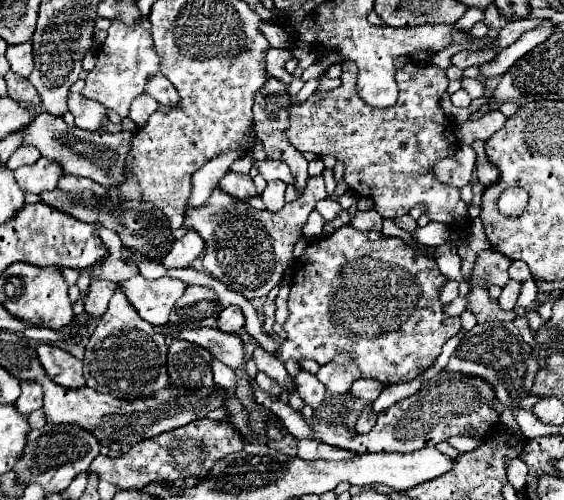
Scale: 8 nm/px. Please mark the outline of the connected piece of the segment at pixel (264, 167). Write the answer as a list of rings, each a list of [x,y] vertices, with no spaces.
[[[264,159],[264,161],[254,161],[256,169],[264,175],[266,181],[272,181],[272,179],[280,179],[288,185],[294,185],[296,183],[296,177],[290,173],[288,165],[282,163],[282,161],[272,161],[272,159]]]

